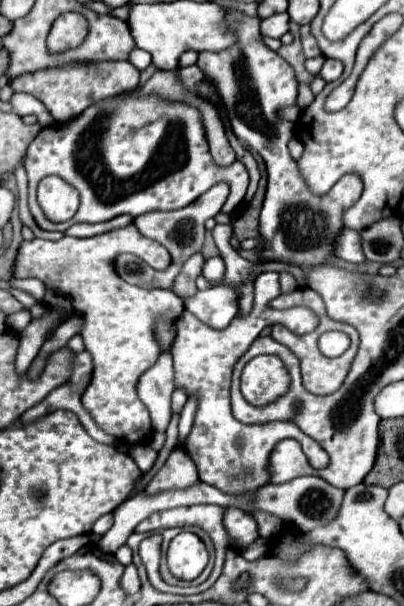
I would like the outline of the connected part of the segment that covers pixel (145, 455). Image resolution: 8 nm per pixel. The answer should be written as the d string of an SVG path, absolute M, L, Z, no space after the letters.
M135 444L129 448L129 456L135 460L135 464L143 470L149 472L157 460L157 452L153 452L151 446L147 444Z

